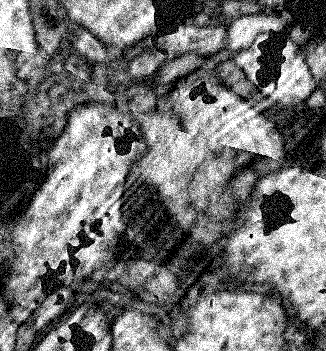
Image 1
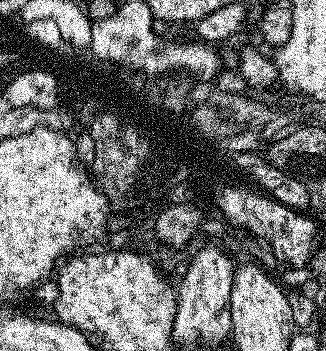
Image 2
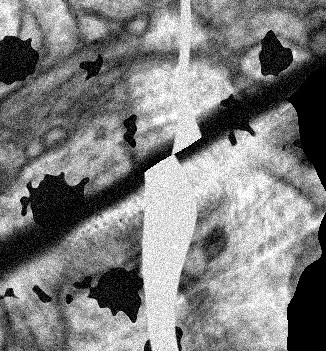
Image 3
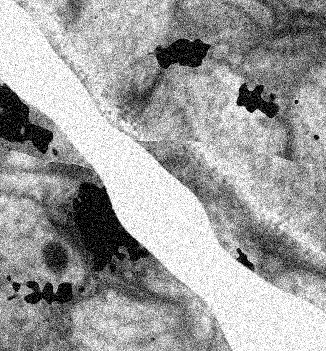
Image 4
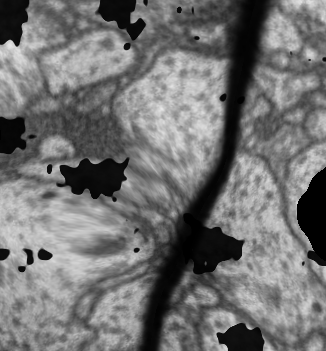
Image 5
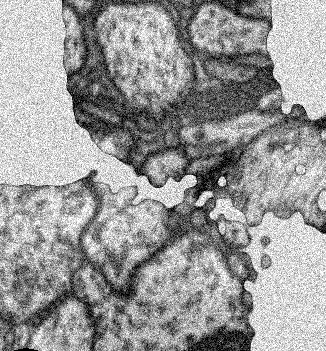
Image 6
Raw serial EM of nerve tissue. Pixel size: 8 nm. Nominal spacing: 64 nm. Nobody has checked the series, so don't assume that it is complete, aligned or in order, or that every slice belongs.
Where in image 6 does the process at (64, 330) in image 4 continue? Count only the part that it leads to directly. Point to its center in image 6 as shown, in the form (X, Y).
(235, 264)

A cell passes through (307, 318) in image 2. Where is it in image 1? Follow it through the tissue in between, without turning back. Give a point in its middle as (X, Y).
(25, 338)

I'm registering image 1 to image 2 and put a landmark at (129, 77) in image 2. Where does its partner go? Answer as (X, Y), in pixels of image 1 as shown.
(171, 71)

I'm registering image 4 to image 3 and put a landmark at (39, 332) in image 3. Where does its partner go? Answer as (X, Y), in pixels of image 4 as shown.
(205, 337)

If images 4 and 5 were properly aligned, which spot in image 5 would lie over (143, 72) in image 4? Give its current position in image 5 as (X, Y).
(199, 154)

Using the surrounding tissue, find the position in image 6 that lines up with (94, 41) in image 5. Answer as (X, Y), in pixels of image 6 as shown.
(218, 13)

